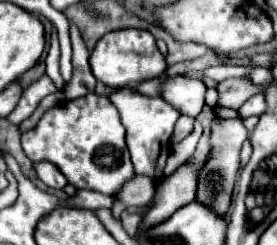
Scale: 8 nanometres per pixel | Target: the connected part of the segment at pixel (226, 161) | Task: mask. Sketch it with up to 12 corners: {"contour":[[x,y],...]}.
{"contour":[[241,118],[211,120],[197,202],[225,216],[249,138]]}

